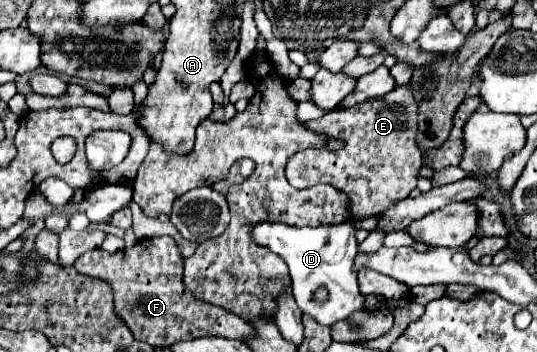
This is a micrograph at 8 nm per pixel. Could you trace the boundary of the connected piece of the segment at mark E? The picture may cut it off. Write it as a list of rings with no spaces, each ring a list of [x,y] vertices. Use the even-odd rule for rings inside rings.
[[[400,85],[386,93],[384,97],[368,99],[364,103],[358,103],[354,107],[342,109],[342,111],[330,111],[322,119],[308,121],[306,127],[318,133],[326,133],[338,139],[344,139],[346,145],[342,151],[324,151],[324,149],[306,149],[288,159],[286,165],[286,177],[292,187],[306,189],[318,183],[334,185],[336,189],[344,191],[350,197],[350,211],[354,217],[372,217],[378,215],[378,211],[386,211],[390,203],[398,203],[398,199],[406,199],[410,191],[416,187],[418,181],[418,169],[422,167],[422,153],[416,141],[418,135],[418,103],[414,95],[410,95],[410,85]]]

